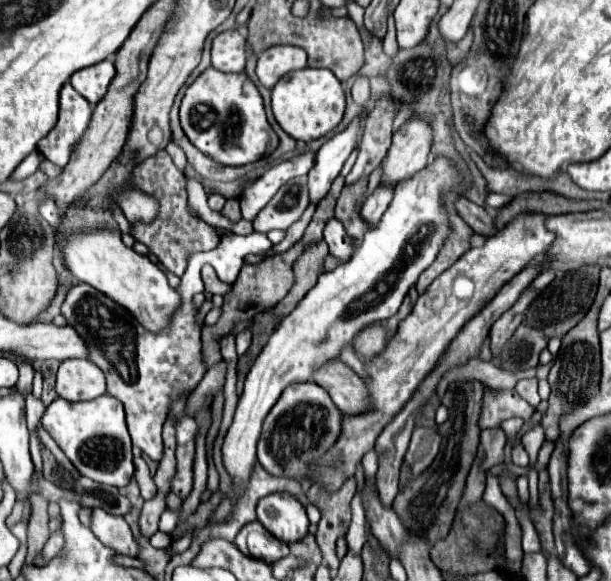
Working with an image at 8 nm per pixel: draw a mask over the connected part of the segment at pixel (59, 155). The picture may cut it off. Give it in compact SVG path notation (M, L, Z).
M70 83L60 91L60 113L54 129L38 141L38 151L52 163L64 167L74 147L82 141L92 117L92 105L80 97Z

